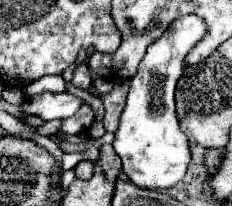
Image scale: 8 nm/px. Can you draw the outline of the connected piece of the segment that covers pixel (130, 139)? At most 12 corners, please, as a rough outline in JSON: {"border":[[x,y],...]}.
{"border":[[177,19],[129,81],[113,149],[139,189],[185,177],[175,115],[203,19]]}

